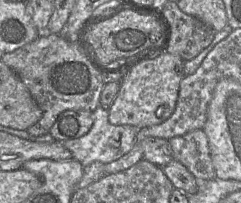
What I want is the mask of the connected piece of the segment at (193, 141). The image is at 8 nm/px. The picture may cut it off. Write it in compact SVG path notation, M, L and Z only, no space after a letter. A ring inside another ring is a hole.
M194 129L168 140L173 159L183 164L199 181L215 177L208 137L203 129Z

